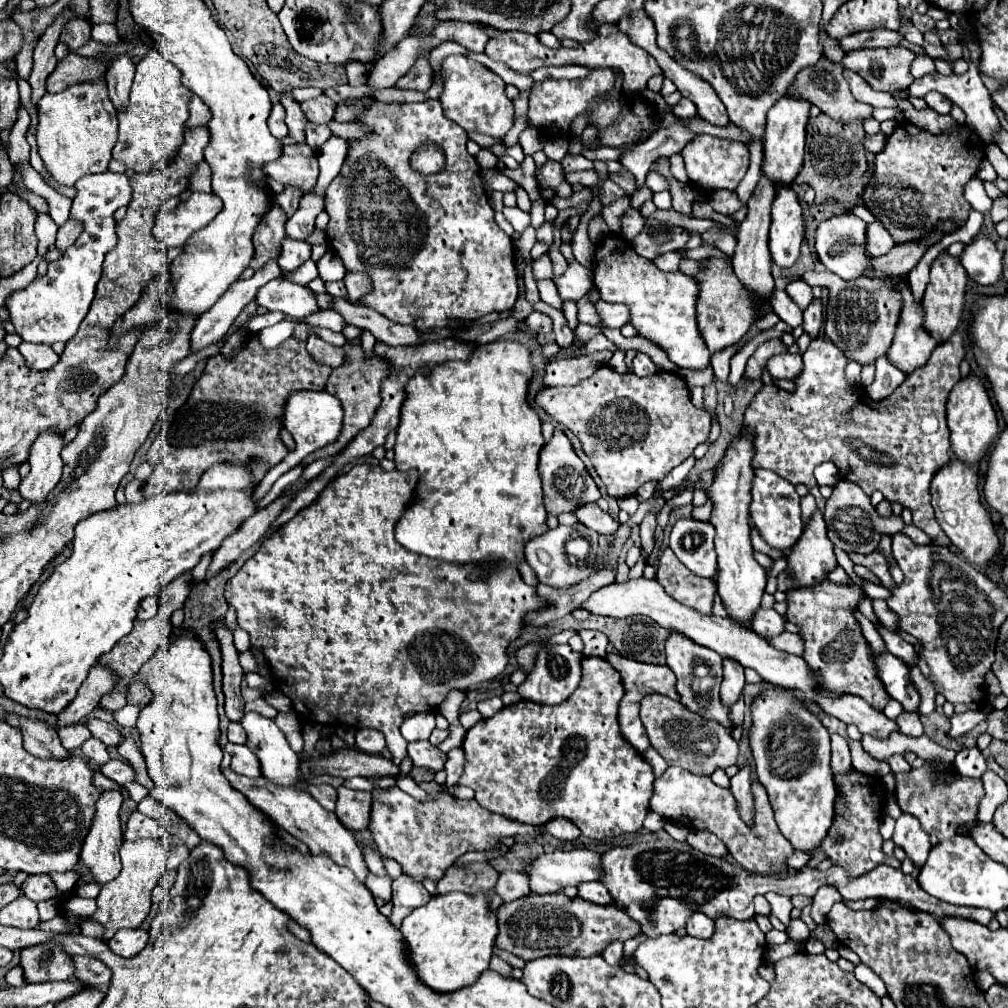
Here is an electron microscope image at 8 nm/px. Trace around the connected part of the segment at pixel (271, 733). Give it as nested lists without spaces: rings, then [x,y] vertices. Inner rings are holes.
[[[246,712],[240,722],[248,734],[246,746],[260,758],[262,774],[278,786],[294,786],[304,780],[298,770],[298,754],[288,746],[282,730],[272,718],[258,712]]]

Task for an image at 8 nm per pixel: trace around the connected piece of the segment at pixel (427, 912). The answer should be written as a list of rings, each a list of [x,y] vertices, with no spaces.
[[[488,890],[488,894],[478,892],[474,896],[464,892],[434,896],[426,906],[416,908],[400,924],[400,932],[408,944],[410,962],[418,978],[432,990],[452,992],[470,986],[484,970],[488,970],[498,934],[498,918],[490,908],[492,896],[494,890]]]

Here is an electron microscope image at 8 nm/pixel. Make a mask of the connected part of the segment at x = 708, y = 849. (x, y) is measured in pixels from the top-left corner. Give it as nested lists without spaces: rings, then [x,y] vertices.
[[[692,830],[688,834],[688,840],[686,840],[692,848],[700,850],[702,854],[708,854],[708,856],[726,856],[728,850],[724,846],[724,842],[720,842],[714,834],[710,832],[700,832],[700,830]]]

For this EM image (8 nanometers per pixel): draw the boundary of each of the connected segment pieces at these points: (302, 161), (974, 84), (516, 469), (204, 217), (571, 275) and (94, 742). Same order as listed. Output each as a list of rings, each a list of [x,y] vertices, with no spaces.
[[[284,146],[282,158],[264,166],[264,172],[284,186],[294,186],[302,192],[312,190],[318,178],[316,152],[310,146]]]
[[[950,14],[950,24],[952,24],[952,28],[954,28],[956,32],[960,32],[960,44],[962,44],[962,48],[964,48],[964,60],[970,64],[970,70],[968,70],[966,74],[962,74],[962,76],[954,76],[954,74],[952,74],[952,76],[942,76],[942,74],[924,76],[924,78],[916,80],[916,82],[910,86],[908,94],[910,94],[910,96],[916,96],[916,98],[924,98],[926,92],[930,92],[930,90],[942,92],[946,98],[950,98],[956,106],[960,106],[960,108],[964,110],[964,114],[966,114],[966,126],[972,128],[972,130],[980,136],[980,140],[982,140],[986,146],[990,146],[990,144],[994,144],[994,136],[1000,134],[1004,128],[1002,128],[1002,124],[1000,124],[1000,120],[998,120],[998,116],[996,116],[996,112],[994,112],[994,100],[992,100],[988,88],[982,84],[980,72],[978,72],[980,48],[978,48],[976,40],[974,40],[972,30],[962,26],[962,16],[960,16],[960,14]]]
[[[496,340],[490,344],[482,344],[474,350],[474,356],[468,362],[462,360],[452,360],[444,362],[444,366],[436,366],[430,376],[422,376],[416,372],[416,376],[408,382],[408,398],[402,408],[400,416],[400,426],[396,430],[396,446],[394,446],[394,462],[398,470],[410,470],[416,468],[420,474],[418,486],[414,490],[414,498],[406,508],[406,514],[400,518],[396,524],[396,540],[404,544],[410,552],[444,560],[444,562],[454,562],[454,564],[472,564],[472,562],[488,562],[488,564],[498,564],[498,566],[514,566],[518,568],[526,558],[524,558],[524,546],[528,540],[546,534],[546,508],[544,508],[544,498],[542,498],[542,484],[538,476],[538,458],[540,450],[544,446],[542,430],[540,430],[540,418],[538,414],[528,406],[526,402],[526,392],[528,392],[528,382],[532,376],[532,364],[530,364],[530,350],[522,344],[510,342],[510,340]]]
[[[194,192],[186,202],[180,202],[172,212],[158,212],[154,236],[166,248],[184,246],[186,240],[200,228],[208,226],[222,210],[222,202],[214,194]]]
[[[570,264],[568,272],[562,274],[556,280],[556,288],[562,296],[562,300],[578,300],[582,298],[592,286],[592,274],[588,268],[582,268],[580,264]]]
[[[98,738],[86,740],[82,744],[82,752],[84,752],[84,758],[96,766],[104,766],[104,762],[108,762],[108,750]]]

